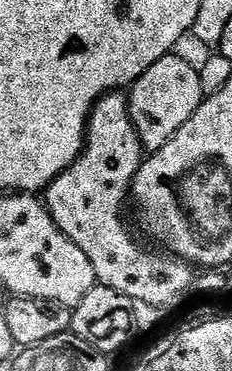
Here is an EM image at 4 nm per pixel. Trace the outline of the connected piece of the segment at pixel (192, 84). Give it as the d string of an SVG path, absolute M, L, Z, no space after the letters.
M178 53L165 55L148 73L144 73L129 88L128 102L130 105L130 120L140 137L143 148L153 153L160 150L196 113L202 103L202 79L198 71L186 59L181 59Z

